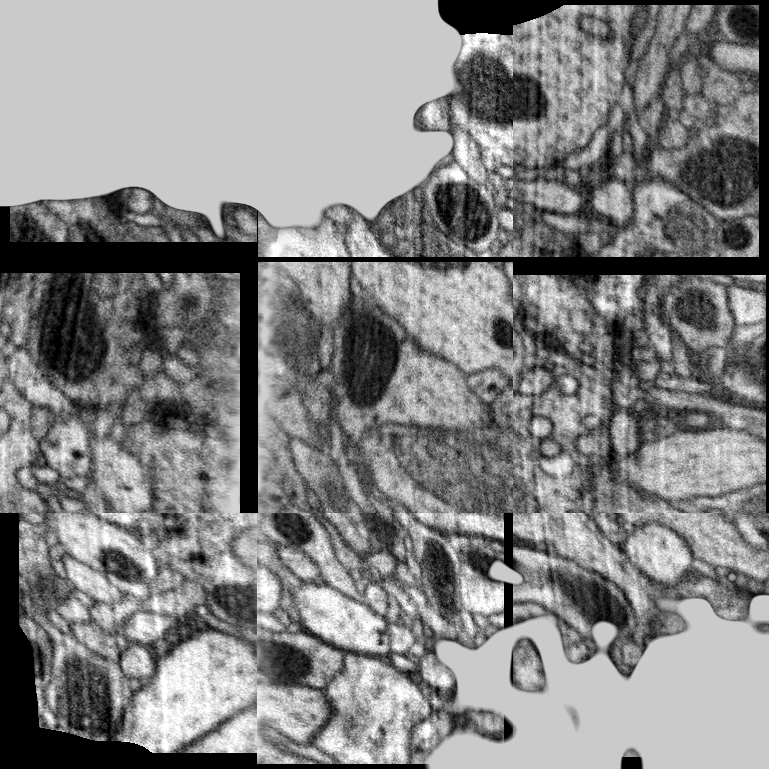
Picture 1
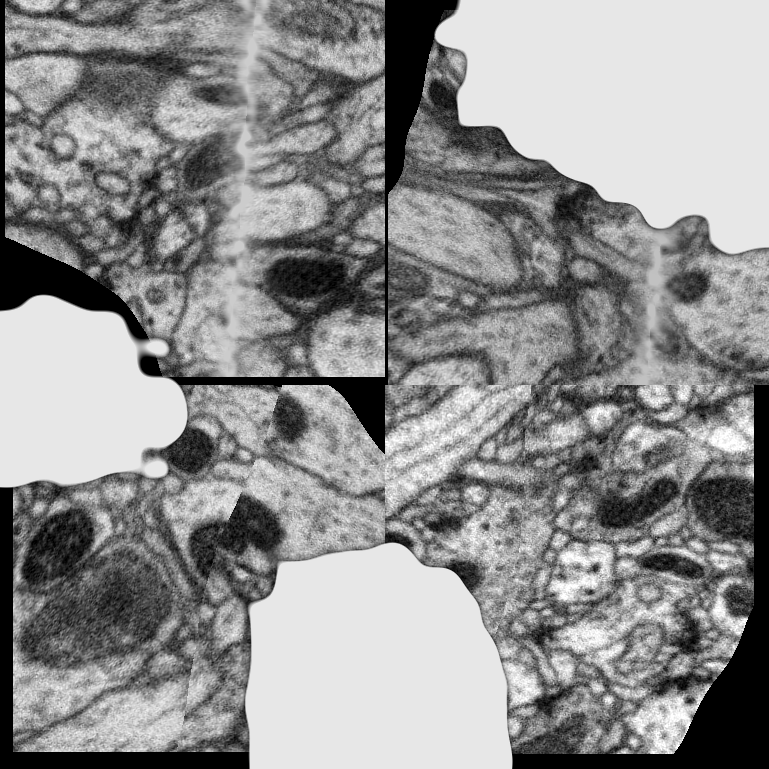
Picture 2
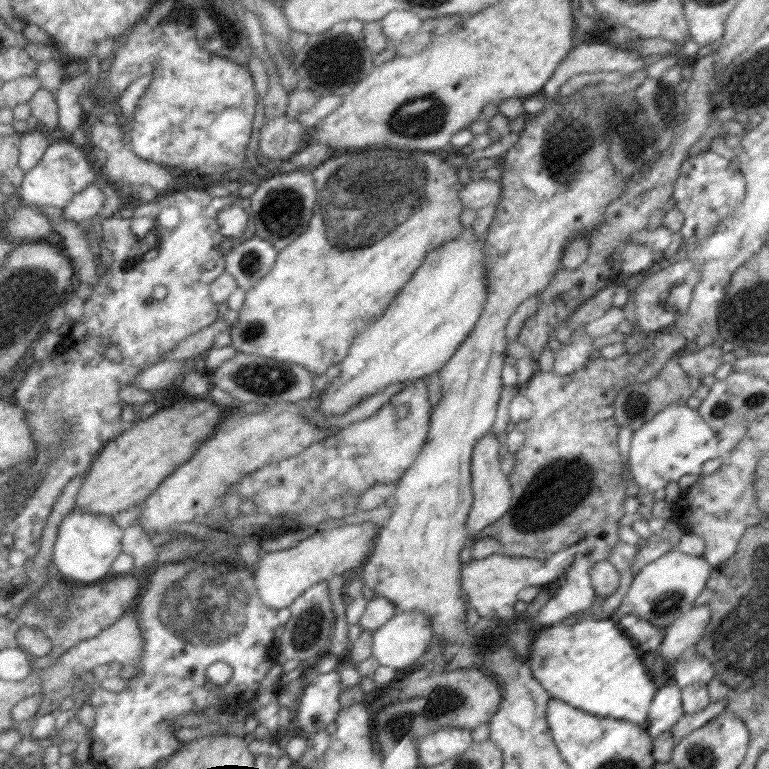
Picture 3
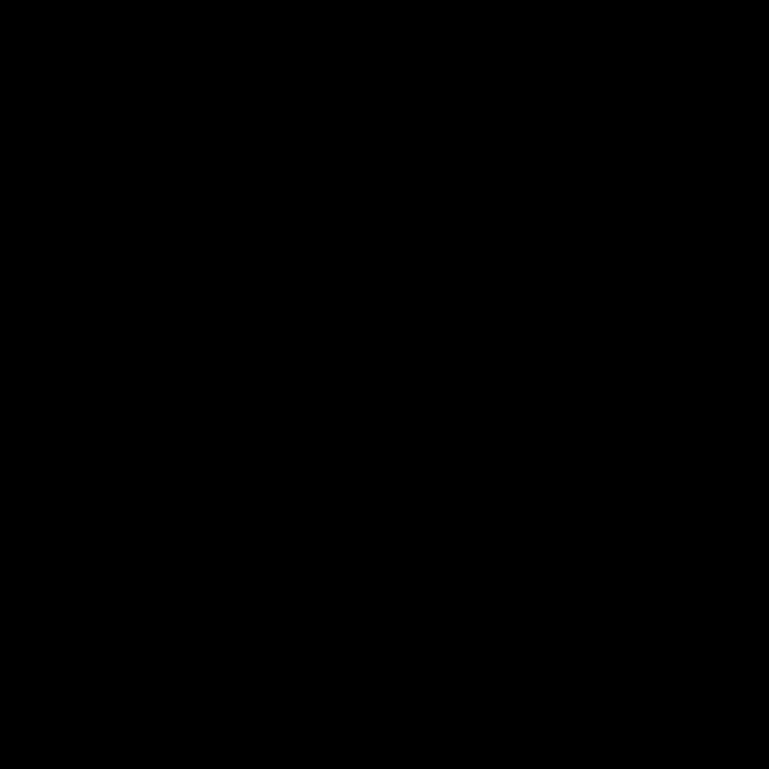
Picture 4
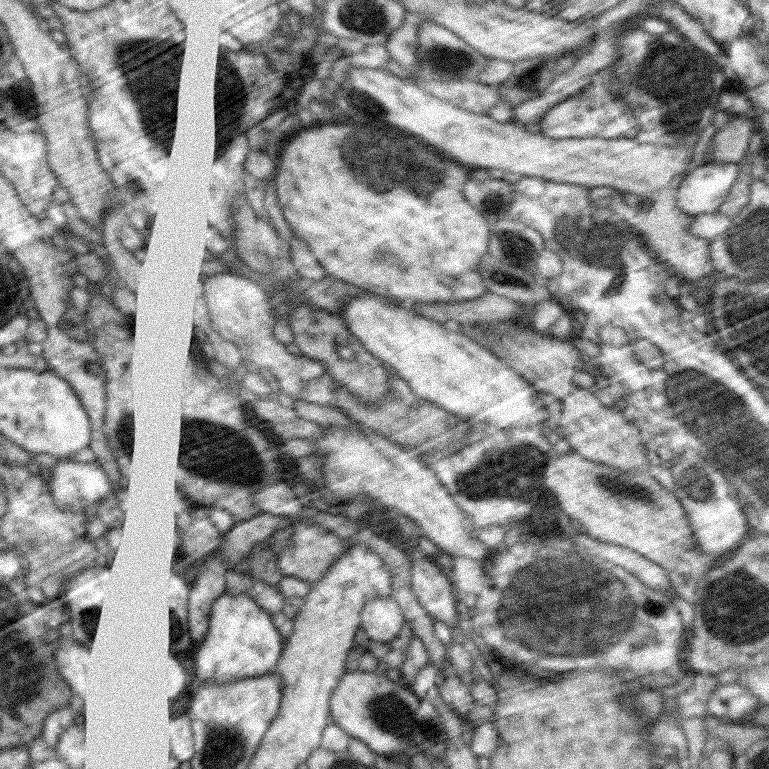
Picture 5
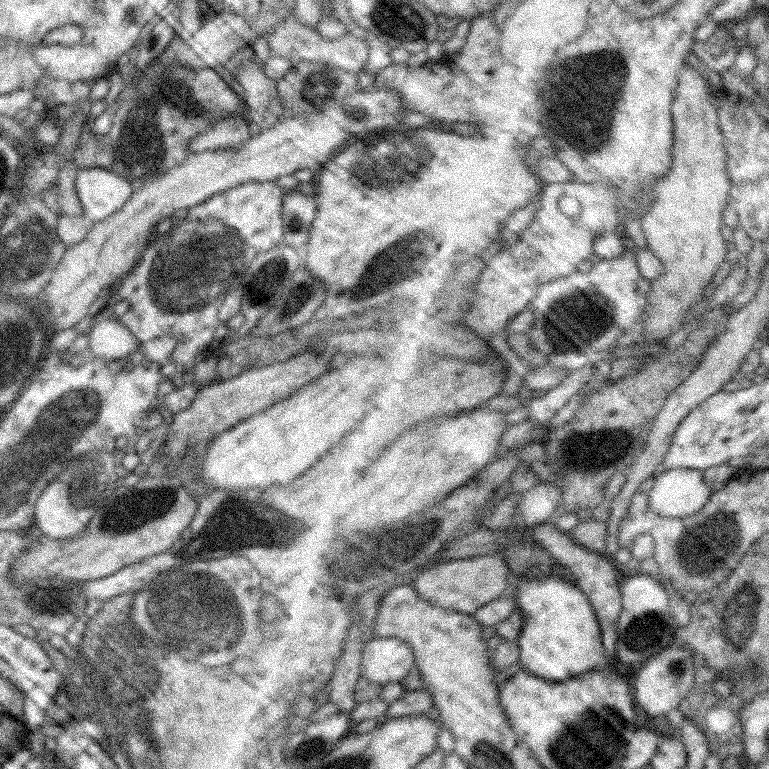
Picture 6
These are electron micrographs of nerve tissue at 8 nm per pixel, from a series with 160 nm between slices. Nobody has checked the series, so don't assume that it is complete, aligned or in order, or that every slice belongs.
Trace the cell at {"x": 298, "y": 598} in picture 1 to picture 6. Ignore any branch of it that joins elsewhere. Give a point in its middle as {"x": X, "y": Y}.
{"x": 387, "y": 660}

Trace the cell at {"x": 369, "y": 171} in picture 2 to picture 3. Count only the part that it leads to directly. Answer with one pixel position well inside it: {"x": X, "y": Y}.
{"x": 491, "y": 493}

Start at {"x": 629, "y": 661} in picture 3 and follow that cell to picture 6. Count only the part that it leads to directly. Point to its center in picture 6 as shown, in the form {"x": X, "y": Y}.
{"x": 561, "y": 637}

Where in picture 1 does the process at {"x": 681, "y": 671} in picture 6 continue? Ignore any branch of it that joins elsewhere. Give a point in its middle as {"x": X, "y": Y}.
{"x": 84, "y": 578}

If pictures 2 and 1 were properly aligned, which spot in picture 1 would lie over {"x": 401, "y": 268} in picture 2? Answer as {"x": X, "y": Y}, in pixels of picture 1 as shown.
{"x": 748, "y": 508}

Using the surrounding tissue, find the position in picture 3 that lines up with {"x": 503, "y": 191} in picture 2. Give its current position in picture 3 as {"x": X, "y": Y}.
{"x": 25, "y": 367}

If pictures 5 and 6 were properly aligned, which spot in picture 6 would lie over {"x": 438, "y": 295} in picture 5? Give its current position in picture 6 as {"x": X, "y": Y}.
{"x": 342, "y": 323}

